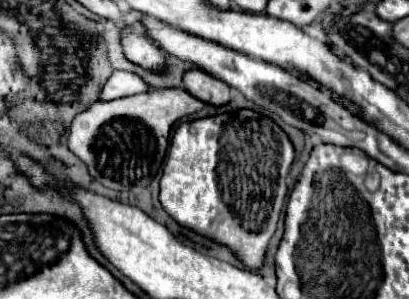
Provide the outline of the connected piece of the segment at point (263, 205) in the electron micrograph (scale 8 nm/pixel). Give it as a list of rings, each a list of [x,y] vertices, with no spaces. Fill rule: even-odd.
[[[240,109],[188,121],[172,137],[160,179],[160,203],[178,225],[228,247],[246,269],[258,271],[276,231],[292,161],[290,139],[270,139],[266,115]]]

